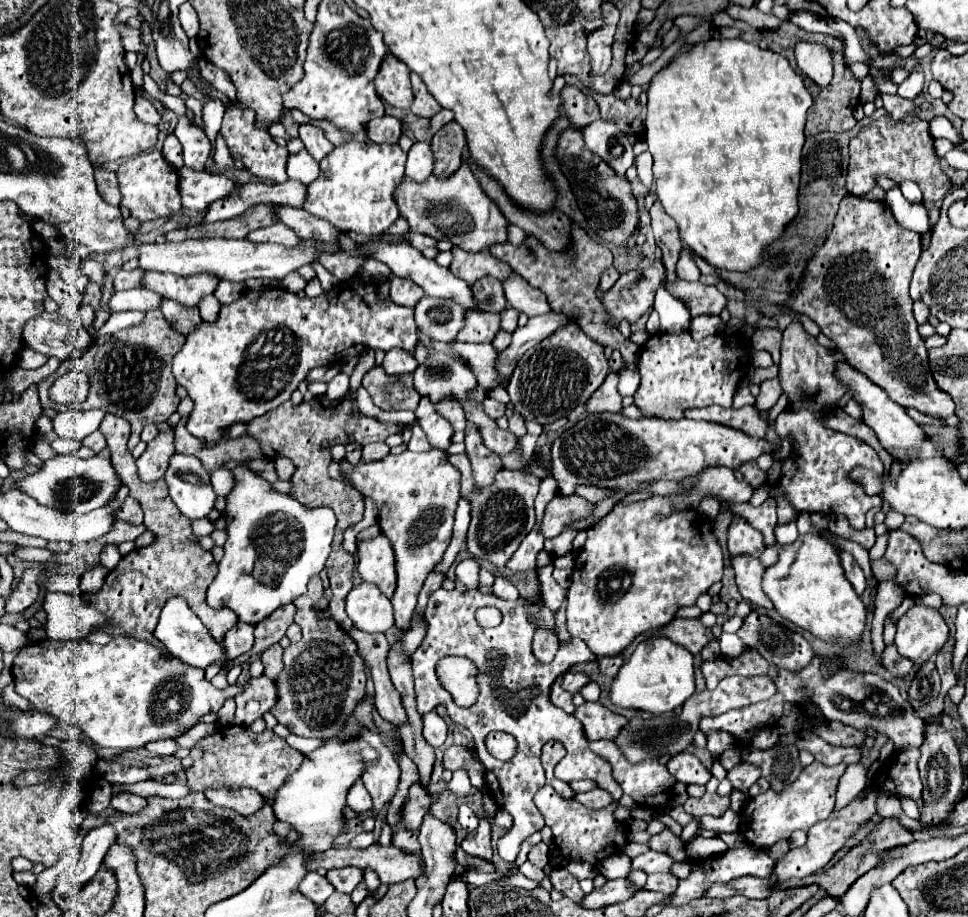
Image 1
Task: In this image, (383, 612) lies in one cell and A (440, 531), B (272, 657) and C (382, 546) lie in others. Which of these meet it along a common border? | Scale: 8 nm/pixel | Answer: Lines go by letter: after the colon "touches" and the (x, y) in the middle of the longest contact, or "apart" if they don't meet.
A: touches (393, 611)
B: apart
C: touches (378, 588)

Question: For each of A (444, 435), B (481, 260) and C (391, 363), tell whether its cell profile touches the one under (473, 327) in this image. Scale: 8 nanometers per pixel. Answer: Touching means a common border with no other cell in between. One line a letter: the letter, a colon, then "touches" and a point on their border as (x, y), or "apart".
A: apart
B: apart
C: apart

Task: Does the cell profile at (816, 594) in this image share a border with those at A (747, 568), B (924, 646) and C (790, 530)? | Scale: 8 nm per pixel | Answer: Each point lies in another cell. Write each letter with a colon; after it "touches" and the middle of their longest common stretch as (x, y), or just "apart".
A: touches (764, 591)
B: apart
C: touches (788, 543)

